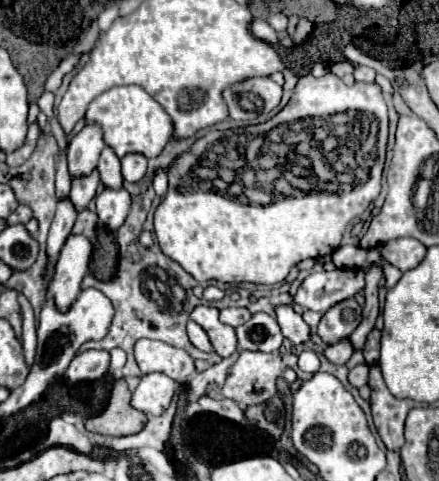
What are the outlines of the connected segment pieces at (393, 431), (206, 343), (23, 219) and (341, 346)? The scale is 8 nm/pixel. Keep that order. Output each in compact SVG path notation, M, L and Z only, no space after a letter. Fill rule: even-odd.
M370 367L370 379L368 385L372 387L372 417L374 425L388 449L398 451L404 443L404 421L408 411L414 407L414 401L410 399L394 399L390 395L380 367Z
M188 321L188 337L190 337L192 345L194 345L194 347L198 347L200 351L212 351L212 343L210 343L210 339L208 339L206 331L204 331L198 323Z
M20 205L20 207L6 219L6 225L14 225L14 223L26 225L30 219L32 219L32 211L30 211L26 205Z
M342 339L340 343L328 345L328 347L324 349L324 357L326 357L330 363L334 363L334 365L344 365L344 363L350 359L352 353L354 353L354 347L352 347L350 339Z

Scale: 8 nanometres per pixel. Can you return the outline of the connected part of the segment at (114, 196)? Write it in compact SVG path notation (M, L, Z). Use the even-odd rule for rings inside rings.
M122 187L122 189L104 189L102 193L96 195L96 207L98 207L98 219L102 225L106 225L110 231L116 231L128 211L130 211L130 193Z

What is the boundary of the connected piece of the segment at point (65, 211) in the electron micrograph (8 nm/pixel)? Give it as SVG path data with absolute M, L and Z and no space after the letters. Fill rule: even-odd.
M64 197L58 201L58 209L56 209L56 217L52 221L52 227L50 227L50 235L48 235L48 259L50 263L54 265L54 261L58 259L58 253L62 249L62 245L66 243L72 227L74 227L74 221L76 221L76 207L74 203L70 203L70 197Z

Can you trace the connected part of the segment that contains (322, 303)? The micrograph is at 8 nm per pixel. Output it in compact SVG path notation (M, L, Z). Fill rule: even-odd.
M366 267L312 273L300 285L298 293L294 295L294 303L302 305L304 309L326 313L332 305L350 299L364 289L364 277Z

